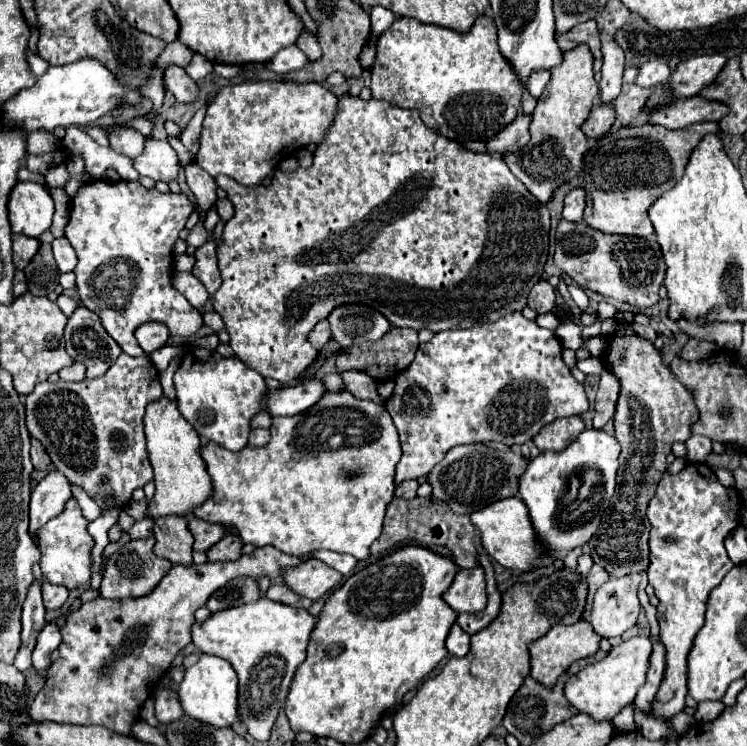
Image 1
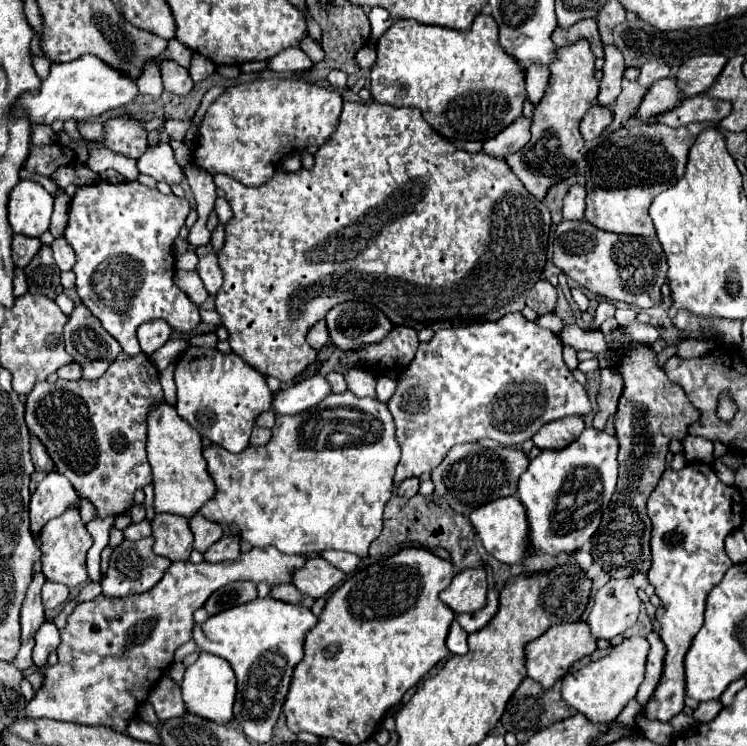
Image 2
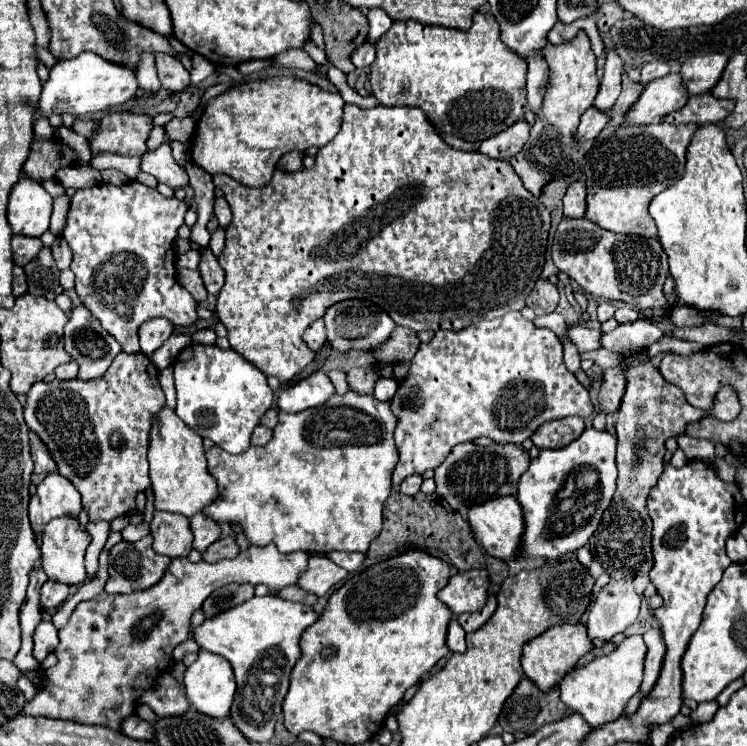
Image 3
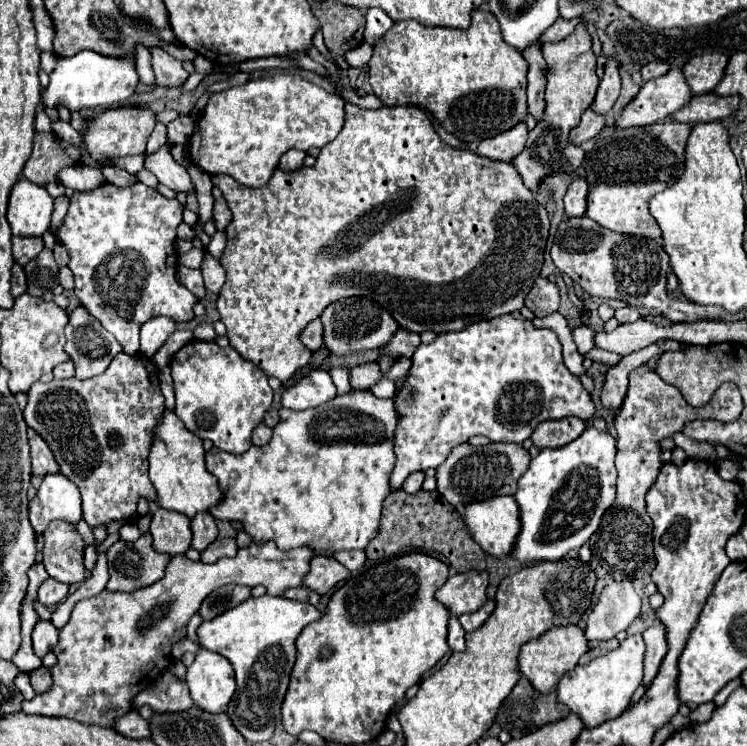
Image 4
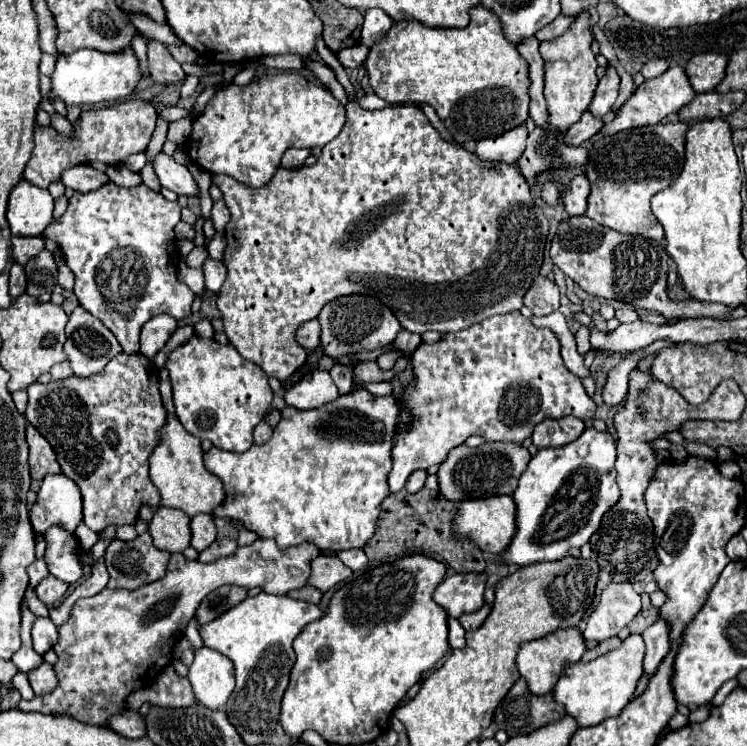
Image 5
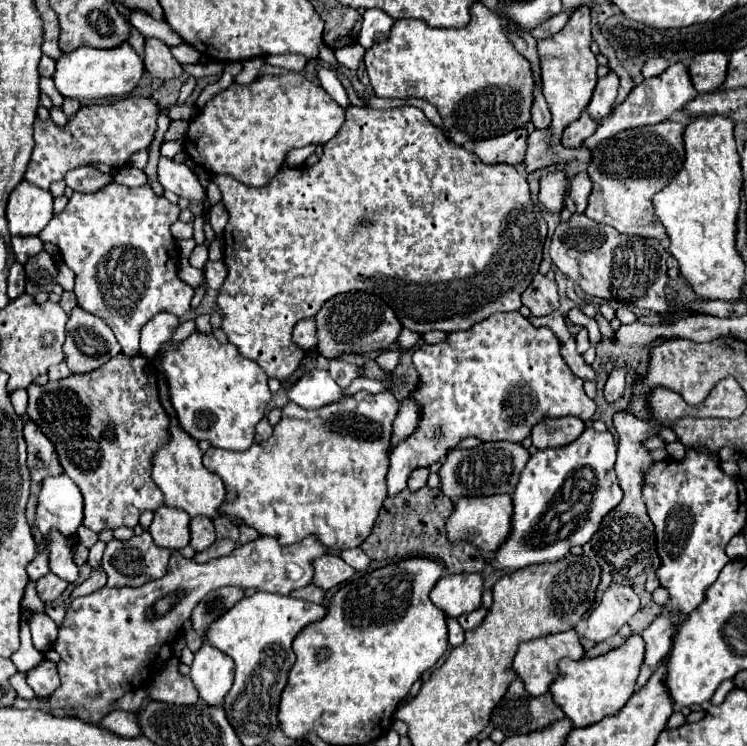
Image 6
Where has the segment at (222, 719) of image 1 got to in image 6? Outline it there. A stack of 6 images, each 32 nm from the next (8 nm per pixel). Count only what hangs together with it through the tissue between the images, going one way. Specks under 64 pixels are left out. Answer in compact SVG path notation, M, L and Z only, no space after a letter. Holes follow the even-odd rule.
M202 644L198 652L194 652L194 662L190 666L192 682L200 698L206 704L224 704L224 696L228 688L232 688L234 680L234 660L224 652L210 644Z

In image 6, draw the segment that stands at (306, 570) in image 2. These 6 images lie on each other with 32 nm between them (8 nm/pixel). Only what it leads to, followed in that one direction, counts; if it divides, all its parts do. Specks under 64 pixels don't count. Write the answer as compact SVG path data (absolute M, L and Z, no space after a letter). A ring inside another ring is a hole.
M330 552L324 554L320 560L314 562L314 584L318 584L322 590L330 590L338 584L344 584L352 578L354 568L350 568L338 554Z

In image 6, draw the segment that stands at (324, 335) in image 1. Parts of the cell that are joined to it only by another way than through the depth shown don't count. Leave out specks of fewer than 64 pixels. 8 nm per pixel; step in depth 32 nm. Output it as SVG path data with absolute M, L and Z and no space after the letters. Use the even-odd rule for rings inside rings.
M306 318L306 320L296 322L296 326L292 330L292 340L304 352L314 350L314 346L316 346L316 324L314 324L314 320Z

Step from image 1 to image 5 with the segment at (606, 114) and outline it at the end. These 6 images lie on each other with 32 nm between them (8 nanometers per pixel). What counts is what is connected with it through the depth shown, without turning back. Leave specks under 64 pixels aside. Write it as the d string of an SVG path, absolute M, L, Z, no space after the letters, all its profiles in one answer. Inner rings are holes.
M588 110L582 114L582 118L572 124L572 128L568 128L566 136L564 136L564 142L568 146L580 146L582 142L586 142L590 136L594 136L598 130L602 128L602 120L592 116Z

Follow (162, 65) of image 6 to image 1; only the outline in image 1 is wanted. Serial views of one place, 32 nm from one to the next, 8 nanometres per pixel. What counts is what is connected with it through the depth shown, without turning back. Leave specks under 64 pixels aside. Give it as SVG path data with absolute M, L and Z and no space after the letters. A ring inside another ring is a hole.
M168 66L164 70L164 88L172 92L180 102L192 102L198 94L196 82L180 66Z

